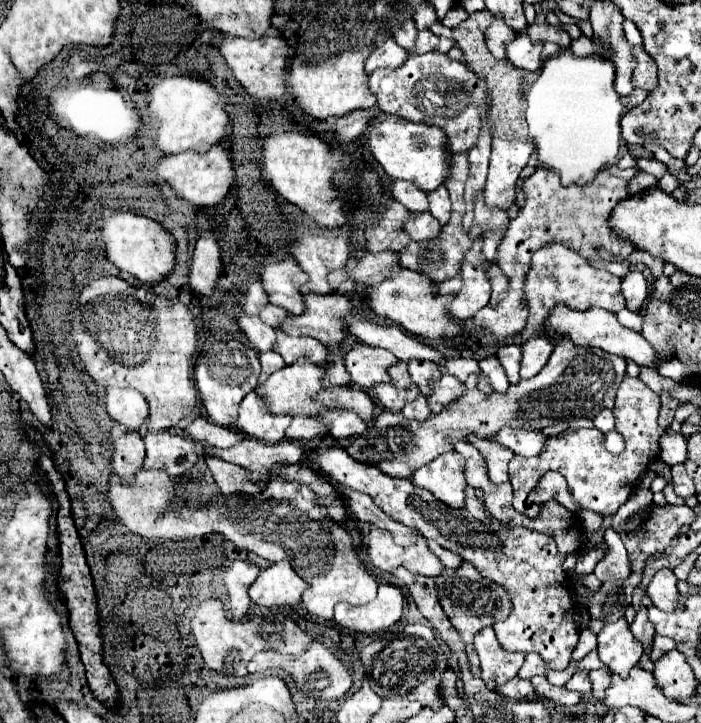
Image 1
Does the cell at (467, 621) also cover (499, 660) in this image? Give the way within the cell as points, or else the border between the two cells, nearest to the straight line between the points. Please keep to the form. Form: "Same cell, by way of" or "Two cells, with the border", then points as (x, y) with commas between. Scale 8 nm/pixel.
Two cells, with the border (480, 677), (480, 660), (477, 651), (474, 647), (474, 637), (475, 634), (479, 632), (479, 630), (482, 630), (484, 627), (487, 626), (492, 626)

